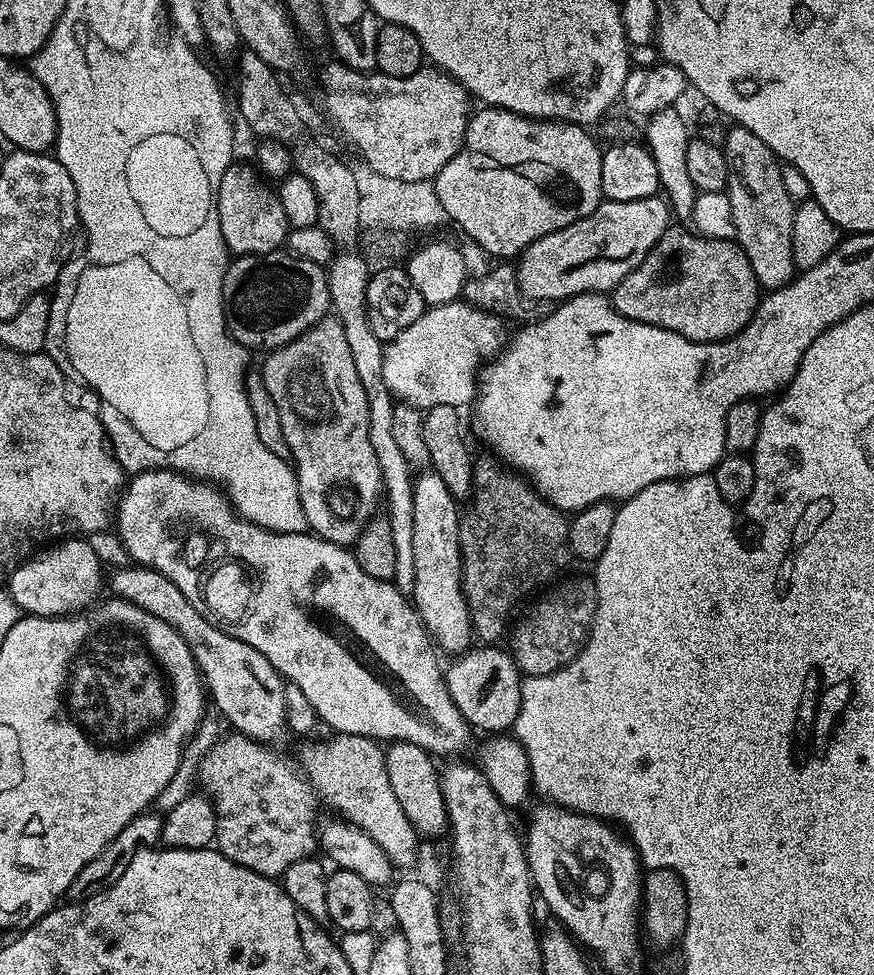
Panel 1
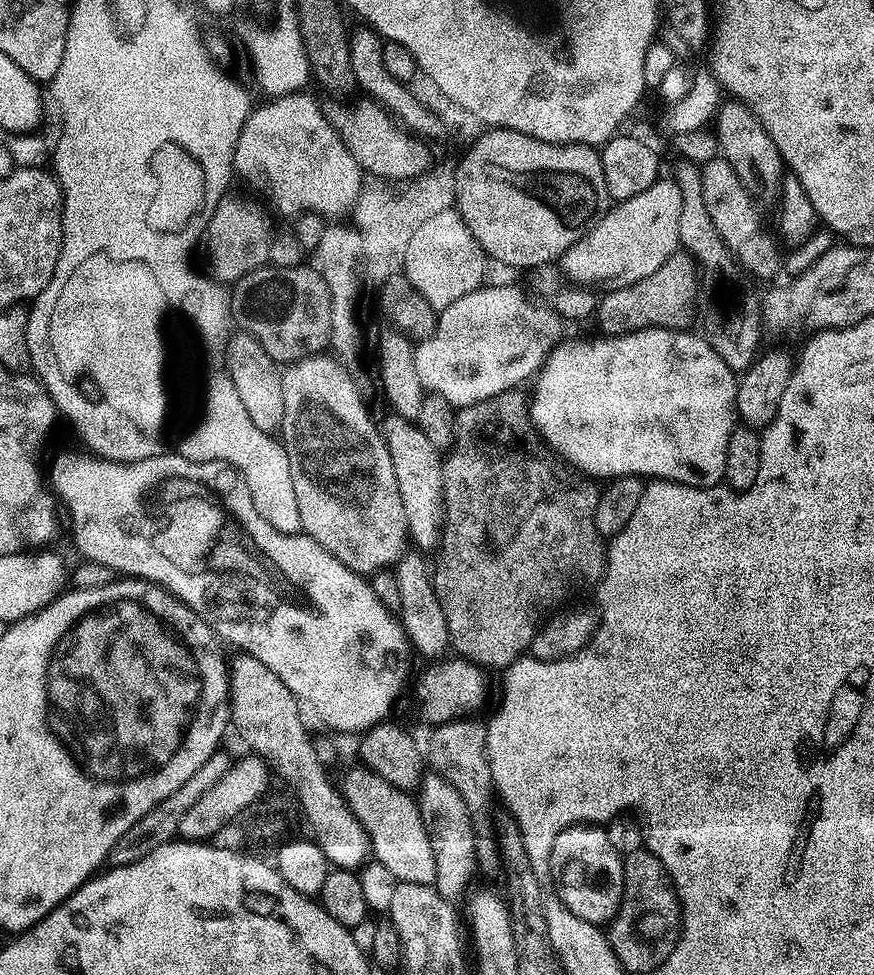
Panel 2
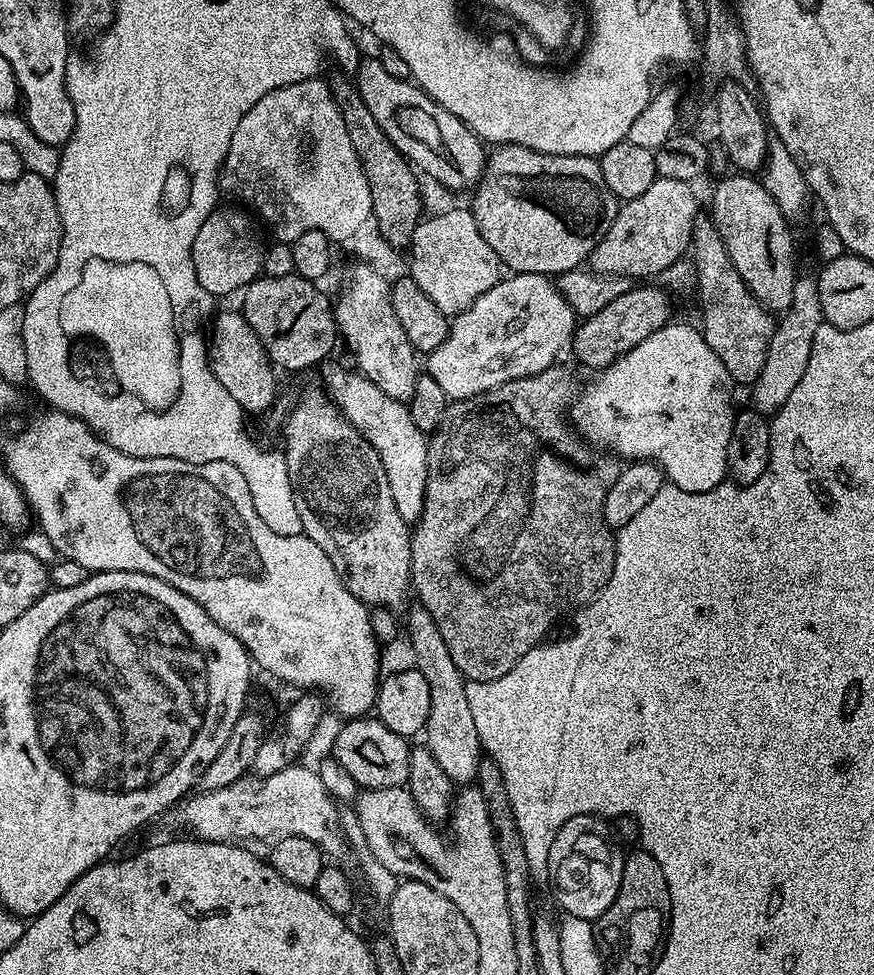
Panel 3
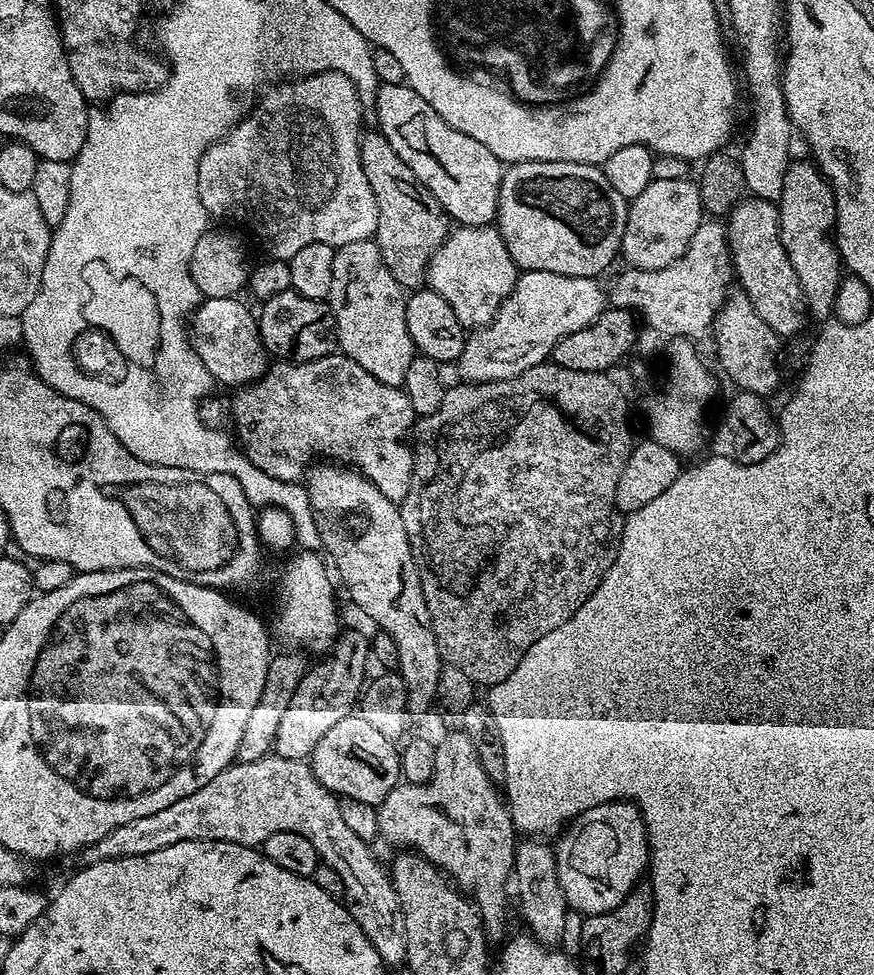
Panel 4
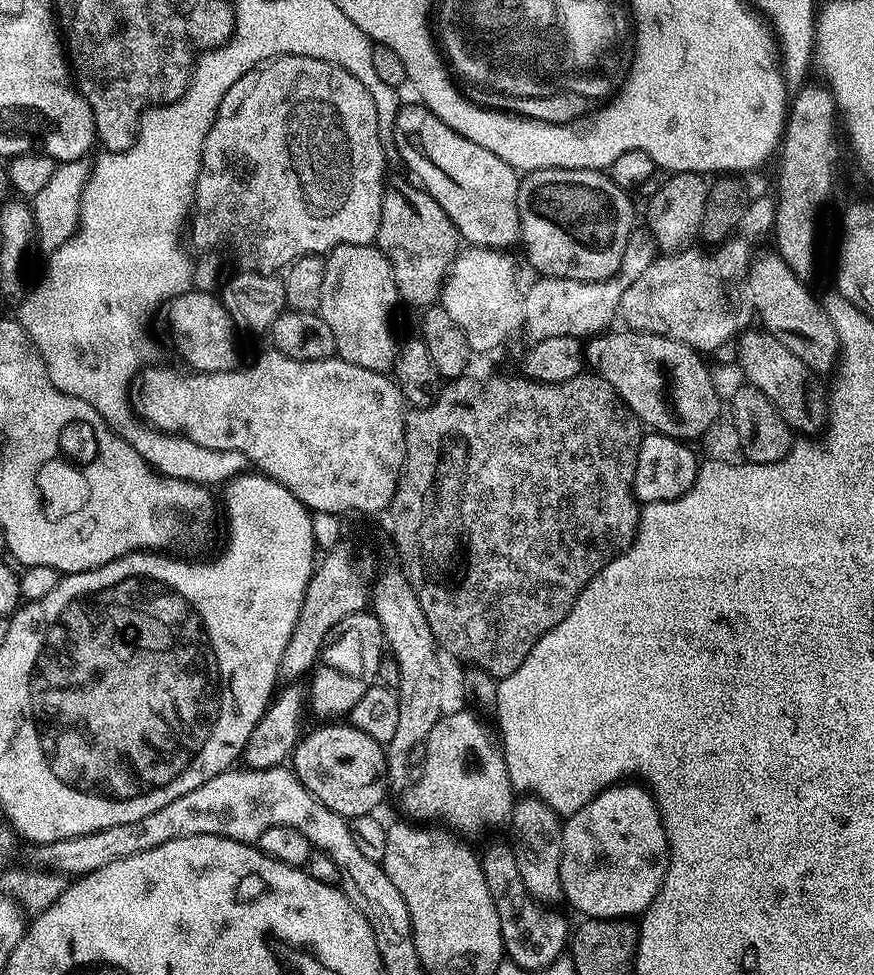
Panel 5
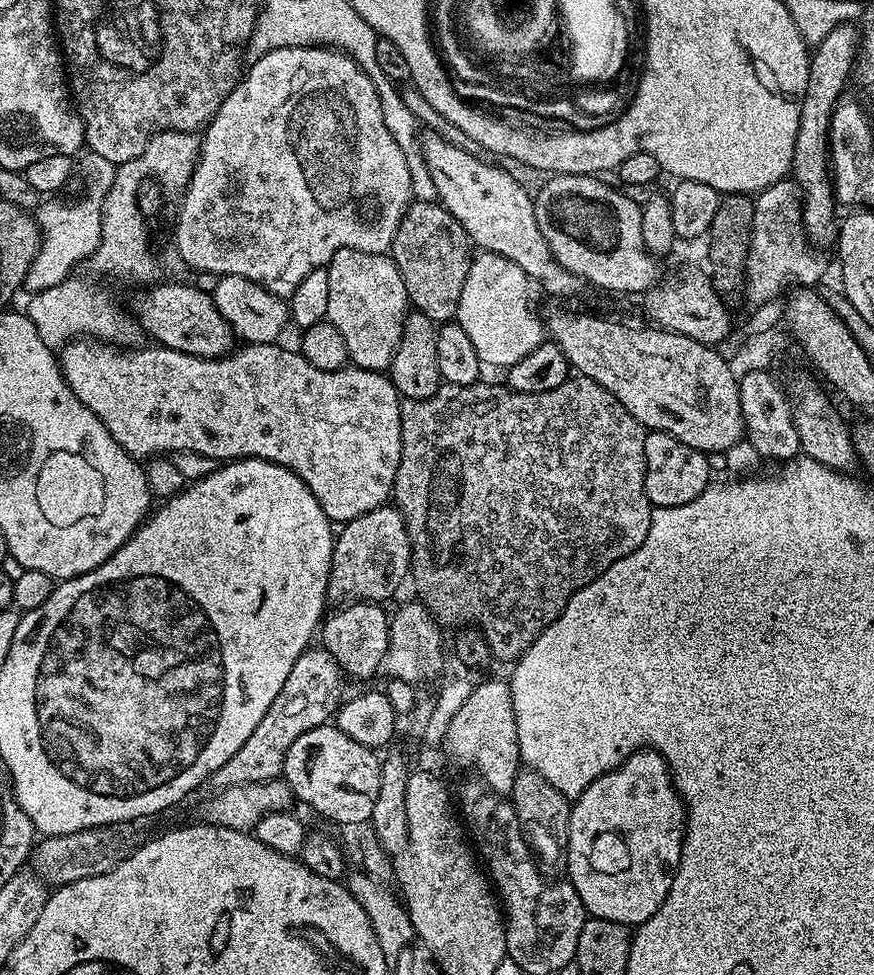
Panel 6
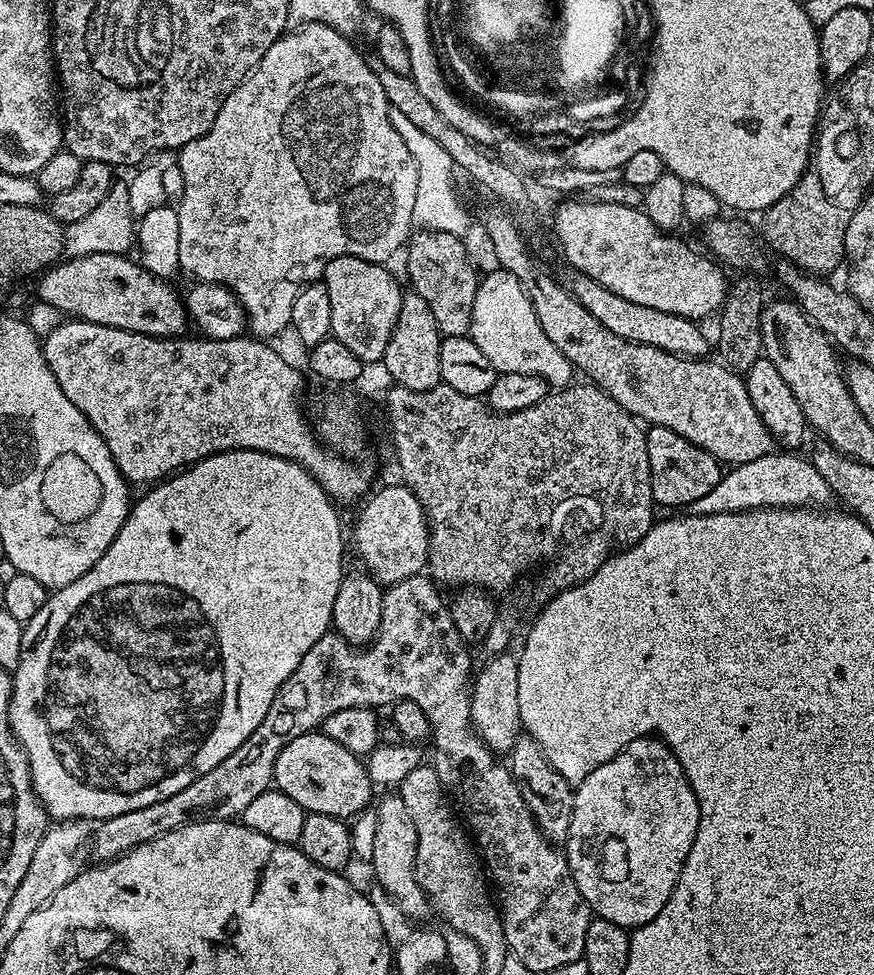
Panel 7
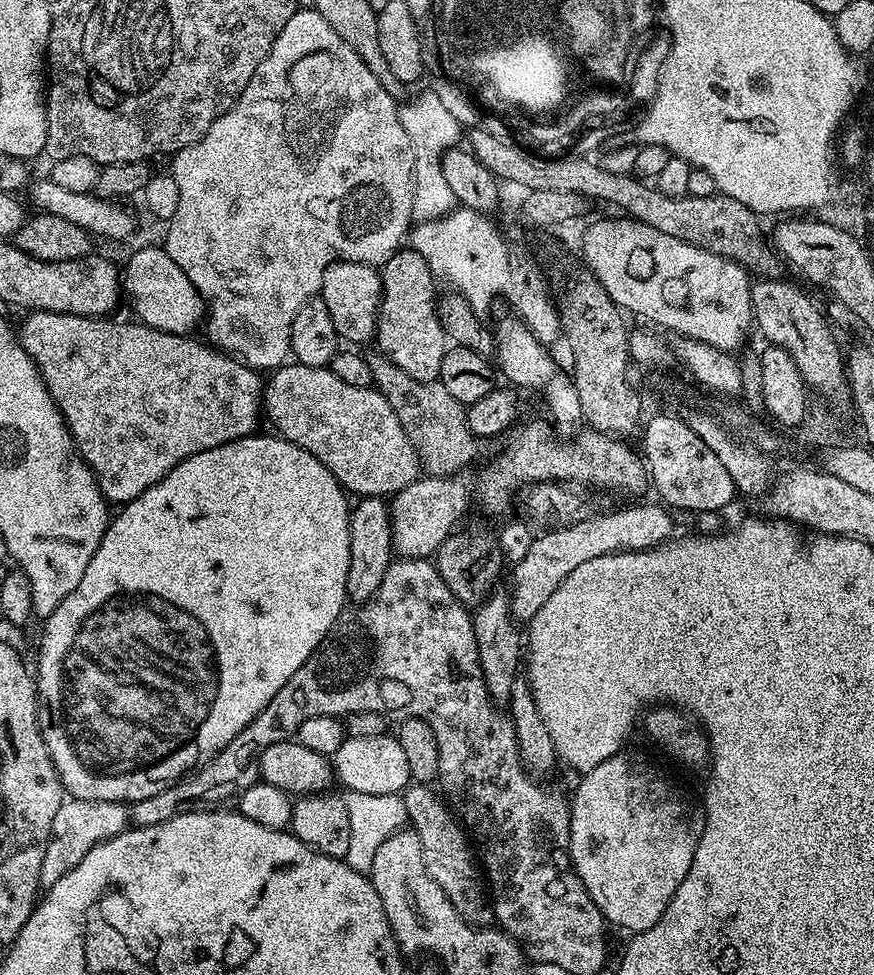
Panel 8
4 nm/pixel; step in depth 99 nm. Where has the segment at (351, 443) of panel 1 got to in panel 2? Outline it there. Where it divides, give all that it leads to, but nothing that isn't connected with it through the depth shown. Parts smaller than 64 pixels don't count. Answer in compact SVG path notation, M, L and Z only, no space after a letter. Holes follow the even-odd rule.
M332 354L295 360L281 371L280 382L282 422L278 436L286 450L286 458L290 458L290 482L294 482L303 535L334 554L338 562L361 574L373 574L395 565L410 538L406 510L402 508L402 494L398 494L398 478L394 474L388 443L378 424L368 417L368 408L360 397L362 389Z

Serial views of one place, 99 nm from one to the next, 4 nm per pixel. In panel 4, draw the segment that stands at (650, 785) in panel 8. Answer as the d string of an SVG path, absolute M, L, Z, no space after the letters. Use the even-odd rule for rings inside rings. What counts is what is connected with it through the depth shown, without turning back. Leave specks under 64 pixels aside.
M617 802L614 804L594 806L590 810L581 812L575 820L567 825L566 831L568 831L568 833L561 838L560 845L558 843L555 845L554 851L556 853L556 865L558 866L558 882L562 882L562 894L566 894L566 902L568 903L569 909L571 909L573 913L580 912L579 914L583 914L584 916L597 916L598 914L609 912L610 909L618 907L637 887L636 879L638 879L643 872L645 875L646 869L650 864L648 832L644 828L644 819L640 817L639 808L631 802Z

